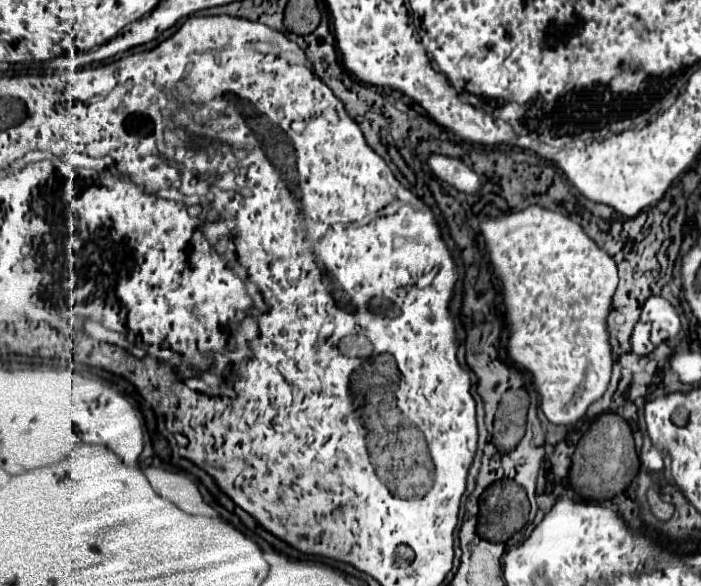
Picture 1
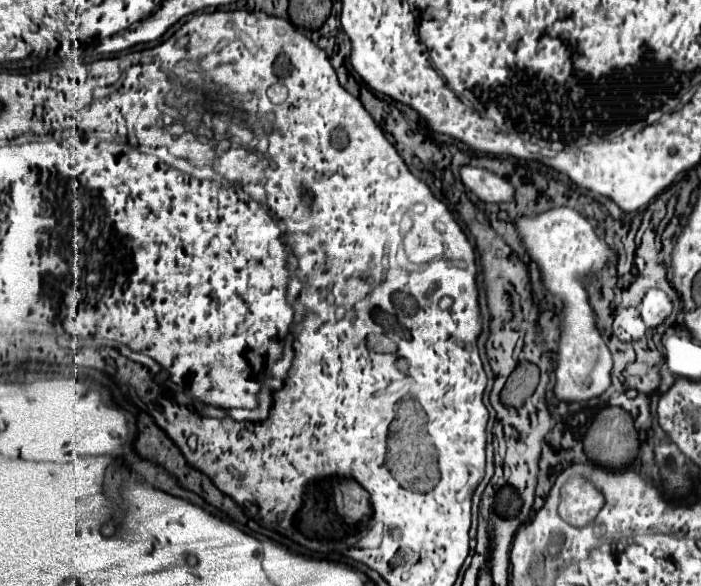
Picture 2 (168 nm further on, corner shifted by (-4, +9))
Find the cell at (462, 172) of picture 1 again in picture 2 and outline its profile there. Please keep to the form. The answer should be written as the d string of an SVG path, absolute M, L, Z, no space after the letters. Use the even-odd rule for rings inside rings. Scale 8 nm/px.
M462 167L460 169L460 177L462 177L462 183L478 195L478 199L482 199L484 203L508 203L508 201L514 201L514 187L486 171L486 169L478 169L478 167Z

